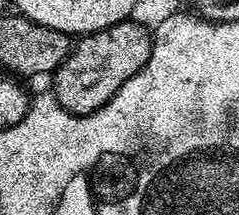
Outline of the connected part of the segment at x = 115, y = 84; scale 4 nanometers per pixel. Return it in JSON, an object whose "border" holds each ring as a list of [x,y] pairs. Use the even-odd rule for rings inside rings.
{"border":[[[135,21],[118,22],[116,26],[82,35],[72,45],[67,59],[56,68],[53,75],[54,96],[70,114],[92,114],[119,91],[125,80],[145,68],[151,55],[153,34]]]}

